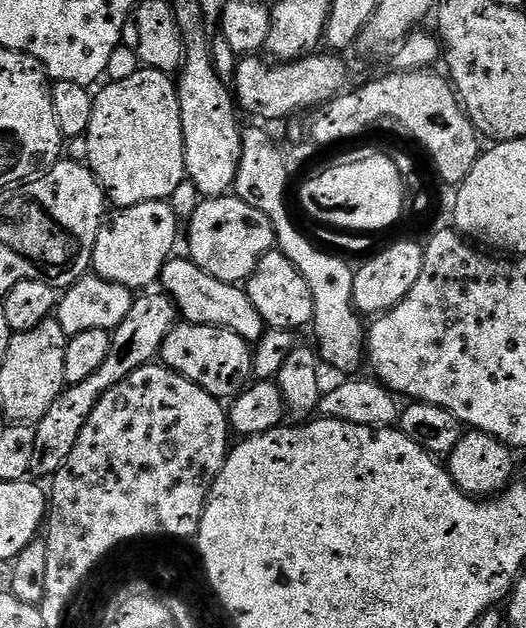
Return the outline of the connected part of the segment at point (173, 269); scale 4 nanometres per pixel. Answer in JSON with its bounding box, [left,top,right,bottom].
[159,257,267,345]

